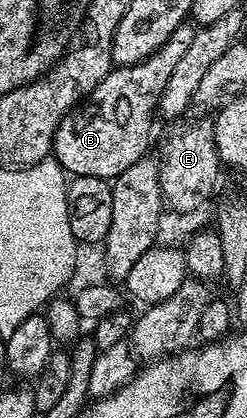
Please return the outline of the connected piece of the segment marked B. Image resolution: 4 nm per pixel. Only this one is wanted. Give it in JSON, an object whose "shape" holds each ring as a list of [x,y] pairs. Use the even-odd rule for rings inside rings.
{"shape":[[[190,21],[182,22],[163,46],[140,62],[110,70],[105,80],[101,80],[97,97],[84,101],[66,114],[57,128],[51,148],[54,159],[68,175],[114,180],[125,172],[125,168],[137,164],[137,160],[148,153],[151,117],[156,117],[161,92],[165,92],[165,84],[169,84],[169,76],[173,76],[173,68],[177,68],[189,44],[193,44],[195,31],[196,27]]]}

